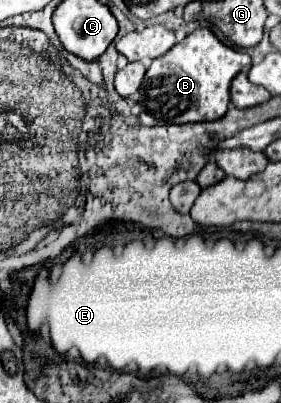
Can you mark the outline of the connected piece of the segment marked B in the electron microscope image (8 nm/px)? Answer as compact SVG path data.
M197 28L183 42L175 44L165 56L155 58L141 84L141 114L143 126L211 122L225 116L230 102L231 80L245 66L251 66L247 52L233 50L219 42L209 28Z

